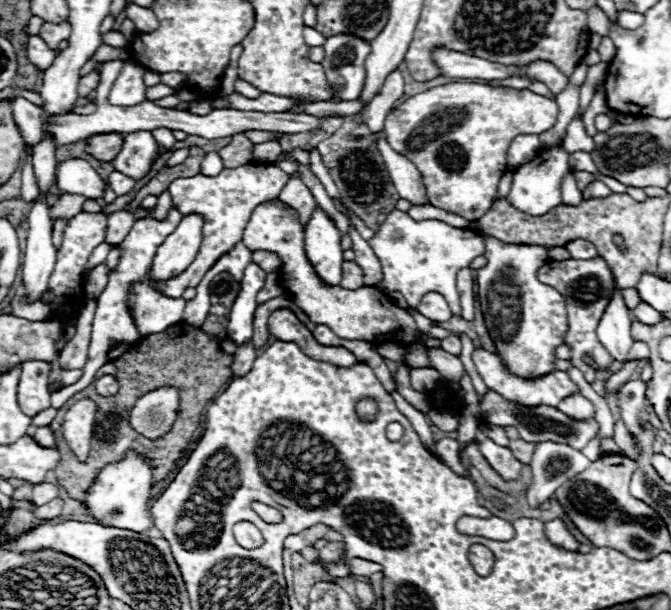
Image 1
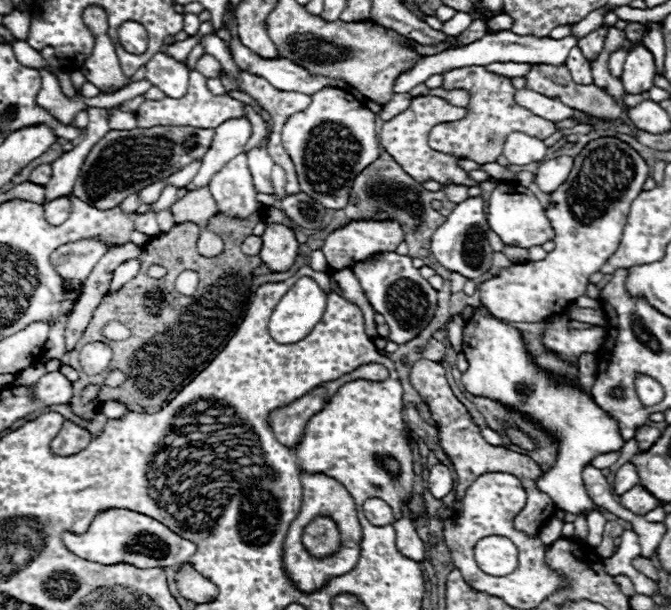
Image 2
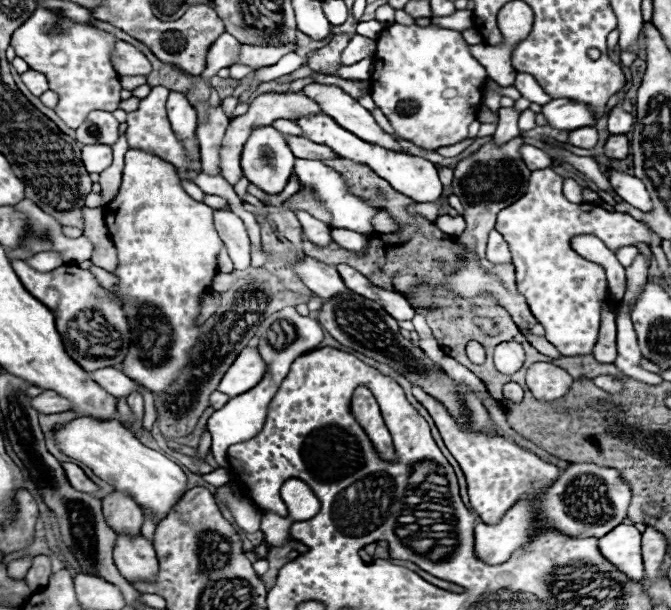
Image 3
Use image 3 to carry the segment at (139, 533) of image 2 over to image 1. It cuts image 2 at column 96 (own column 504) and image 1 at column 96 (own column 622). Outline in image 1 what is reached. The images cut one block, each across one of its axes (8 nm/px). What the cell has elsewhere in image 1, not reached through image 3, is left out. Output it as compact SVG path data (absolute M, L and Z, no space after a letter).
M130 452L122 462L104 466L96 482L88 488L86 496L86 506L98 522L106 526L126 528L132 532L144 532L152 526L150 504L152 504L152 470L142 458L136 458L134 452Z

